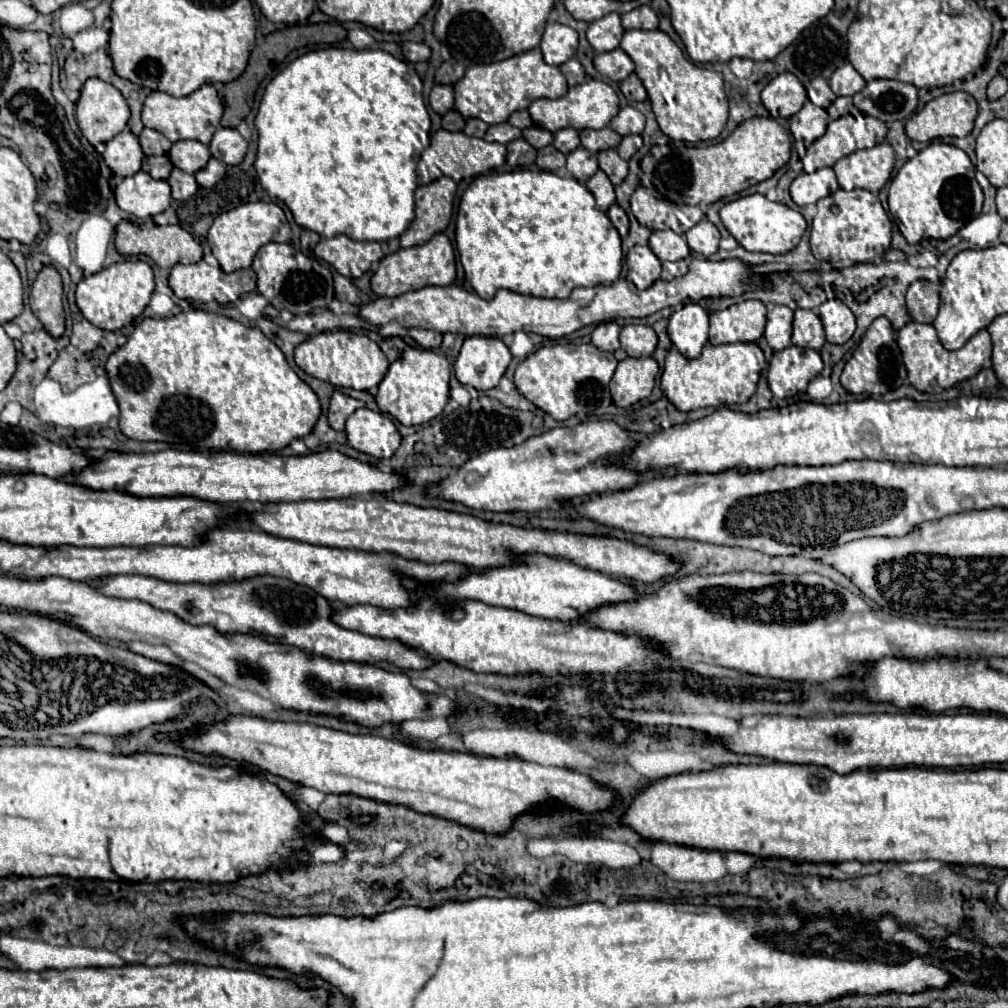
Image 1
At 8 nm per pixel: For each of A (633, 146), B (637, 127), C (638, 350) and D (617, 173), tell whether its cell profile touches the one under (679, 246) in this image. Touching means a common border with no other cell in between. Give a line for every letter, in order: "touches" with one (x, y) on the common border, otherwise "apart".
A: apart
B: apart
C: apart
D: apart

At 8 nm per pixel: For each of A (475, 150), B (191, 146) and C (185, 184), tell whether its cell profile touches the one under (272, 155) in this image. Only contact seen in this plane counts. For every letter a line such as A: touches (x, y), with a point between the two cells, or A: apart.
A: touches (420, 157)
B: apart
C: apart

